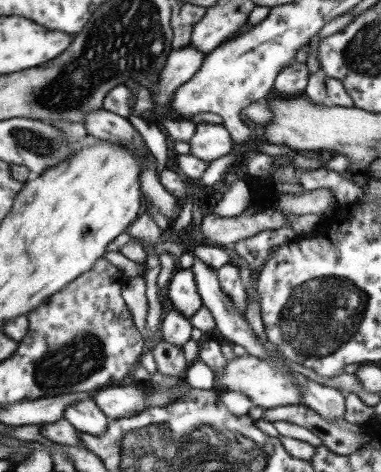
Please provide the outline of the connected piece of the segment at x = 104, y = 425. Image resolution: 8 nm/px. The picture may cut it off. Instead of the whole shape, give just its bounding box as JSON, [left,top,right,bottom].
[63,397,110,436]

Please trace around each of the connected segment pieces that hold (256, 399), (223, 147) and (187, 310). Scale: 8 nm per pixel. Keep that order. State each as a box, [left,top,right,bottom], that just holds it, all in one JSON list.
[[214,354,300,409],[189,122,233,162],[168,268,203,320]]

